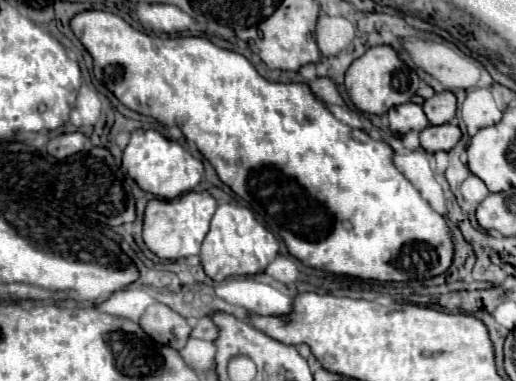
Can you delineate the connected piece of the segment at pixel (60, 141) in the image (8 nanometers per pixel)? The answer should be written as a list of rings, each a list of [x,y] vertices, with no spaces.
[[[64,133],[64,135],[58,135],[54,139],[50,139],[48,143],[48,153],[56,159],[64,159],[68,155],[74,155],[74,153],[80,153],[84,149],[84,135],[82,133]]]

